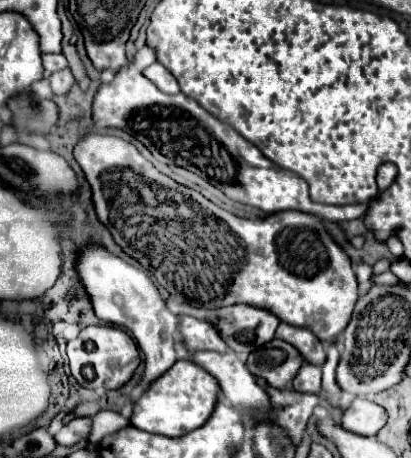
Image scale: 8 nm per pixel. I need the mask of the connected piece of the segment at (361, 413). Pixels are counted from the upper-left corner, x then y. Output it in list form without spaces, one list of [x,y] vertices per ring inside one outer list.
[[[355,398],[341,418],[343,428],[363,436],[375,436],[385,426],[385,422],[387,422],[385,408],[371,400],[361,398]]]

